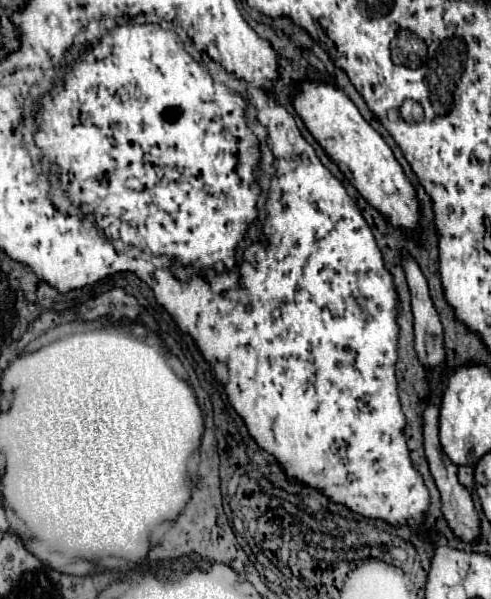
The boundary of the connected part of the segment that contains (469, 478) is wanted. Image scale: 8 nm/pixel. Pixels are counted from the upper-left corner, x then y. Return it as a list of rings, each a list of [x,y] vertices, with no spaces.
[[[461,466],[458,469],[458,479],[462,485],[471,490],[475,486],[474,469],[471,466]]]

